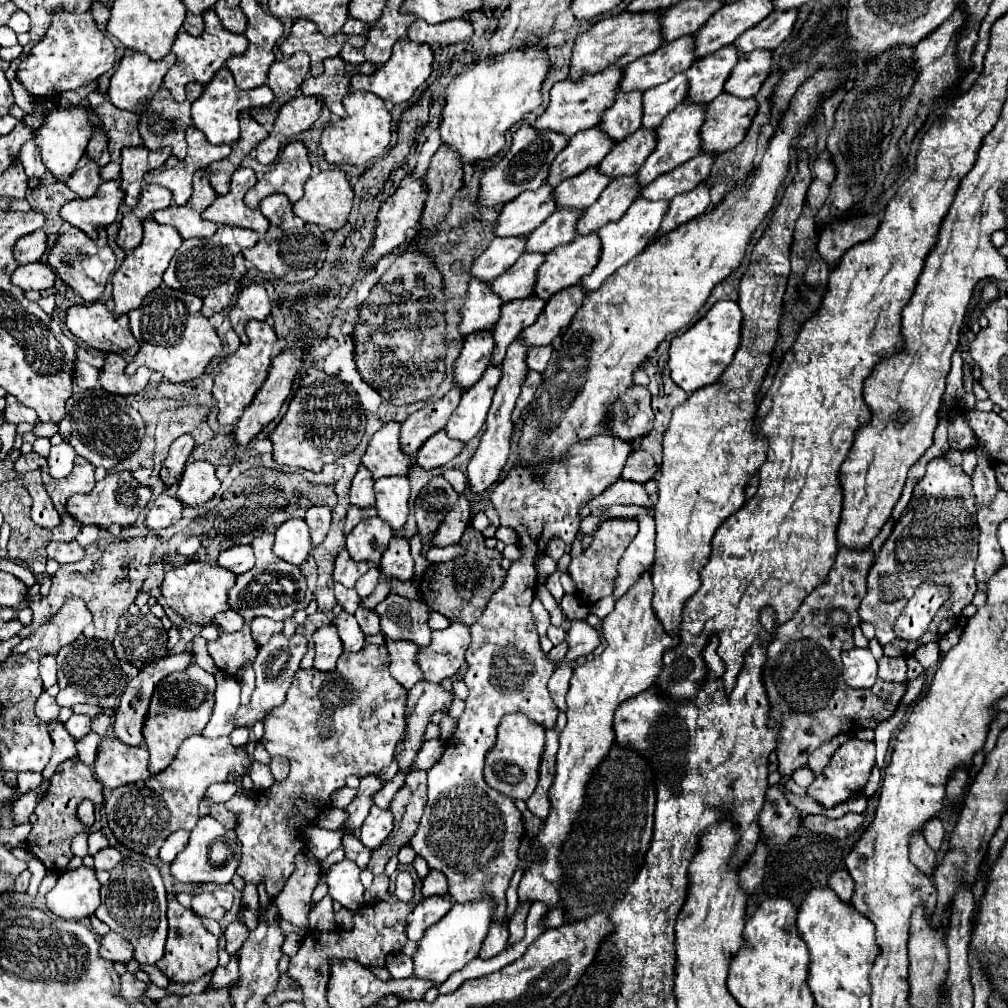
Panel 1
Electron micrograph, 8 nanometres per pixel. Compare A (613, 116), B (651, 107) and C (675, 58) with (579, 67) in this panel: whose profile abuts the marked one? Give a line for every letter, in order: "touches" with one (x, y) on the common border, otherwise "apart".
A: apart
B: apart
C: touches (644, 54)

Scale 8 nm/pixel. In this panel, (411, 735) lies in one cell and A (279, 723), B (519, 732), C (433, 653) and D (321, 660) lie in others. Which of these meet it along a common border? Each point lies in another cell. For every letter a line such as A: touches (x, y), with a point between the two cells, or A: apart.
A: touches (404, 716)
B: apart
C: touches (431, 682)
D: apart

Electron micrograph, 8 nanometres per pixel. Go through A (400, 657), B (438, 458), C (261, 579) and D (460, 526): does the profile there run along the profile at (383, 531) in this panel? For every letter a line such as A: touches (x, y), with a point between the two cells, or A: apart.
A: apart
B: apart
C: apart
D: apart

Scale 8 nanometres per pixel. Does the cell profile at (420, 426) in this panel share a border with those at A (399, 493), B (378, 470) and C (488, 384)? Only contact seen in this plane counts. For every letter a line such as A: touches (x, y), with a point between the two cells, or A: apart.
A: apart
B: touches (399, 444)
C: touches (453, 411)

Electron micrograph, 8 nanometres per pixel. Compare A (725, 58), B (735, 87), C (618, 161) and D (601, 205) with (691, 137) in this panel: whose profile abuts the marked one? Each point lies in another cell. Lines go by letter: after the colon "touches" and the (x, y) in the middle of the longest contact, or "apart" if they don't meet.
A: touches (694, 104)
B: apart
C: touches (649, 153)
D: touches (637, 181)

